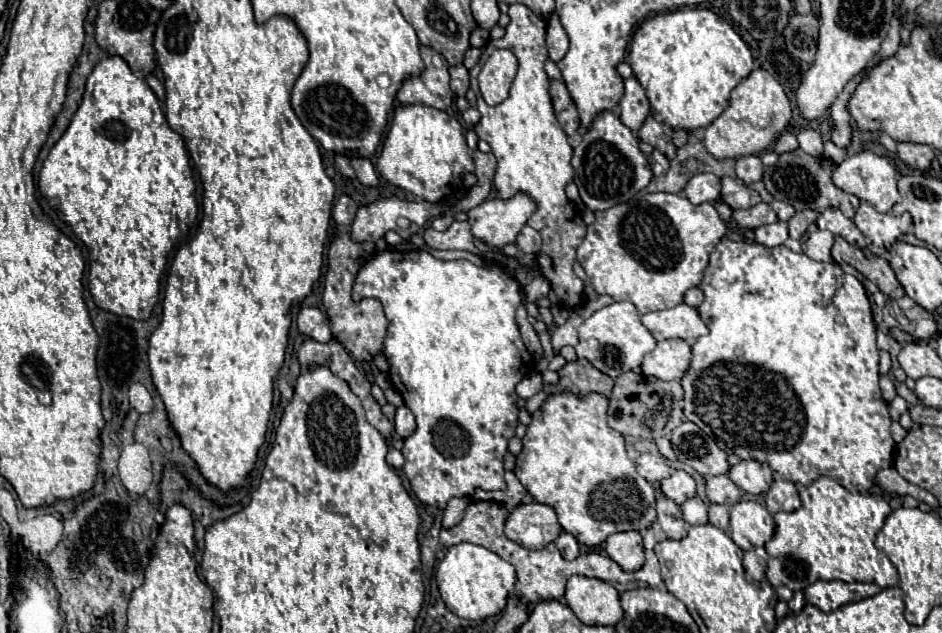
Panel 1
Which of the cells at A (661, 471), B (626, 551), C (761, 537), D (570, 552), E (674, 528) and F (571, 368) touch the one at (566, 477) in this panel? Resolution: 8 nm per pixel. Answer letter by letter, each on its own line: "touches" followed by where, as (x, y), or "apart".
A: touches (645, 478)
B: touches (621, 531)
C: apart
D: touches (574, 536)
E: touches (655, 510)
F: touches (585, 394)

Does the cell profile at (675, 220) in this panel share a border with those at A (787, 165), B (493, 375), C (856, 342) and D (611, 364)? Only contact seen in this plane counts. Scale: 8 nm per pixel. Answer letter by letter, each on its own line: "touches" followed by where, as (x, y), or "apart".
A: apart
B: apart
C: touches (709, 258)
D: touches (631, 303)

